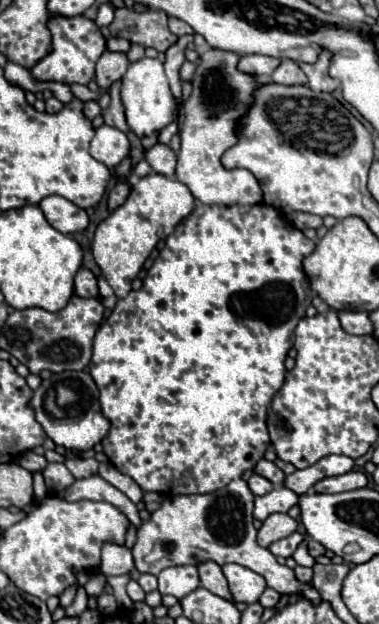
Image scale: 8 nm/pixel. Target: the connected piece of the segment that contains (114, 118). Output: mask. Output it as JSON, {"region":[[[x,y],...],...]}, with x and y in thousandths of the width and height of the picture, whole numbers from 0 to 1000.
{"region":[[[317,131],[296,135],[290,154],[296,154],[296,163],[290,163],[285,176],[269,183],[274,199],[301,202],[301,205],[311,205],[322,212],[338,212],[338,199],[332,199],[332,189],[327,189],[327,173],[322,173],[322,163],[317,163]]]}

